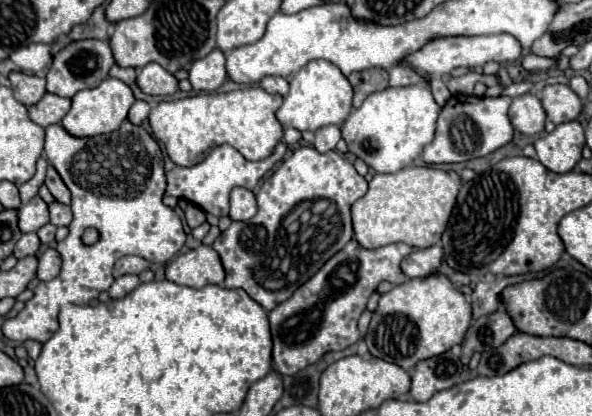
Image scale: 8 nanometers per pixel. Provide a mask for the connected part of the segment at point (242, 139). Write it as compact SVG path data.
M248 87L248 89L240 89L240 91L230 91L230 93L202 93L202 95L194 95L194 97L186 97L186 99L178 99L178 101L162 101L150 111L148 121L152 127L154 139L164 143L168 157L176 165L182 165L182 167L196 165L198 161L202 161L202 157L212 147L218 147L224 143L238 149L248 161L260 161L260 159L266 159L268 155L272 155L272 151L276 149L276 145L282 139L282 125L276 119L276 111L280 105L282 105L280 95L266 93L262 87Z

